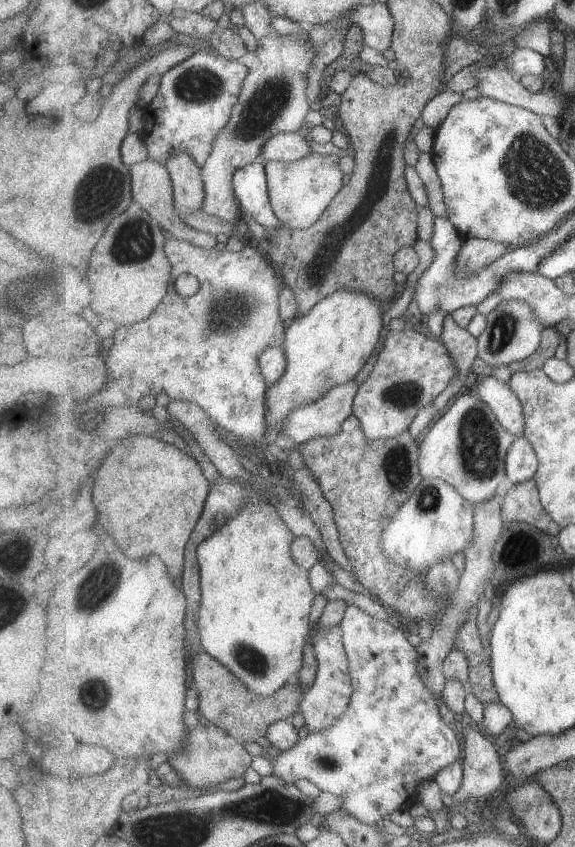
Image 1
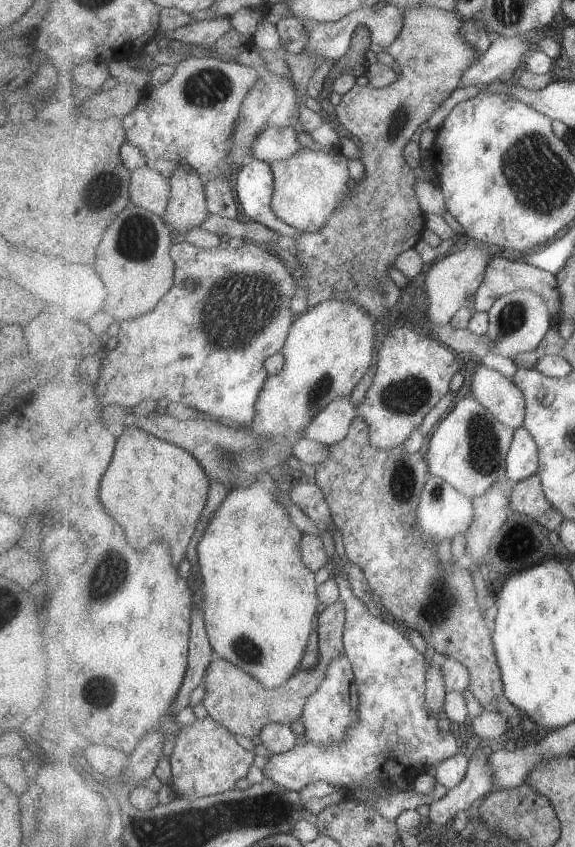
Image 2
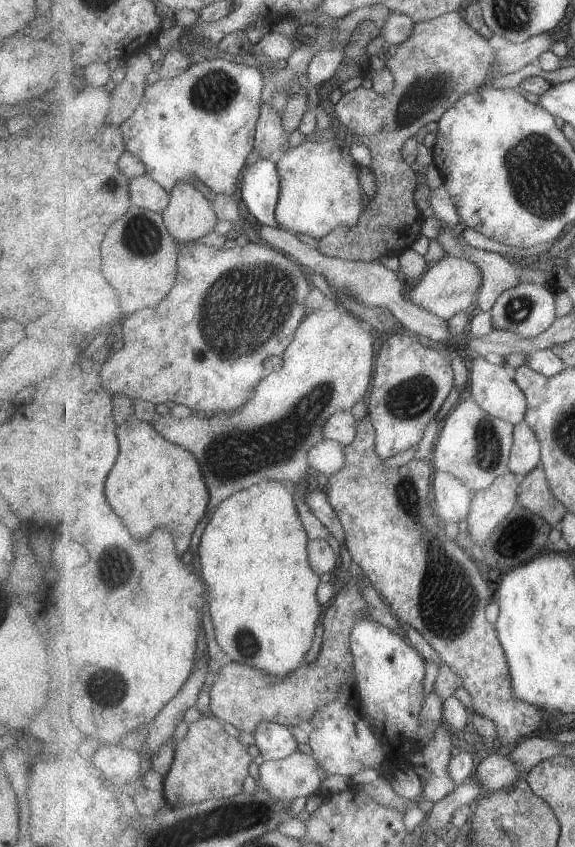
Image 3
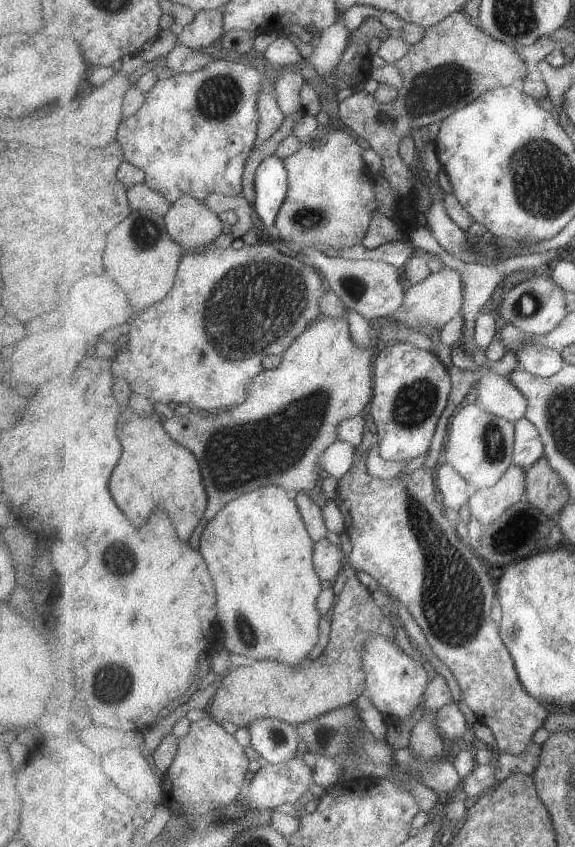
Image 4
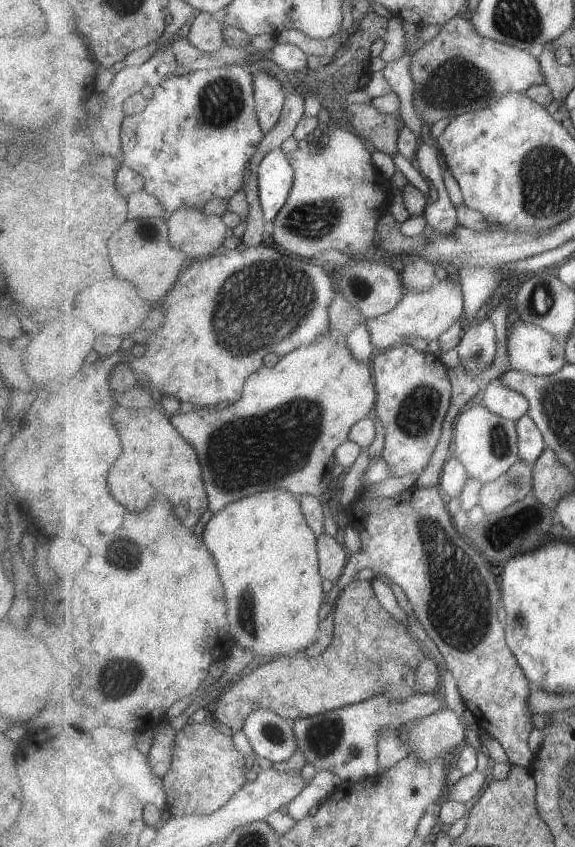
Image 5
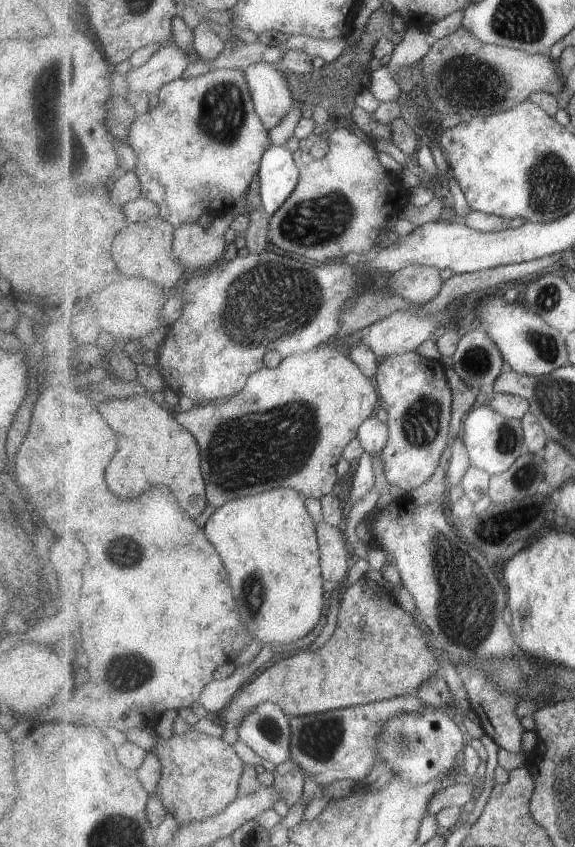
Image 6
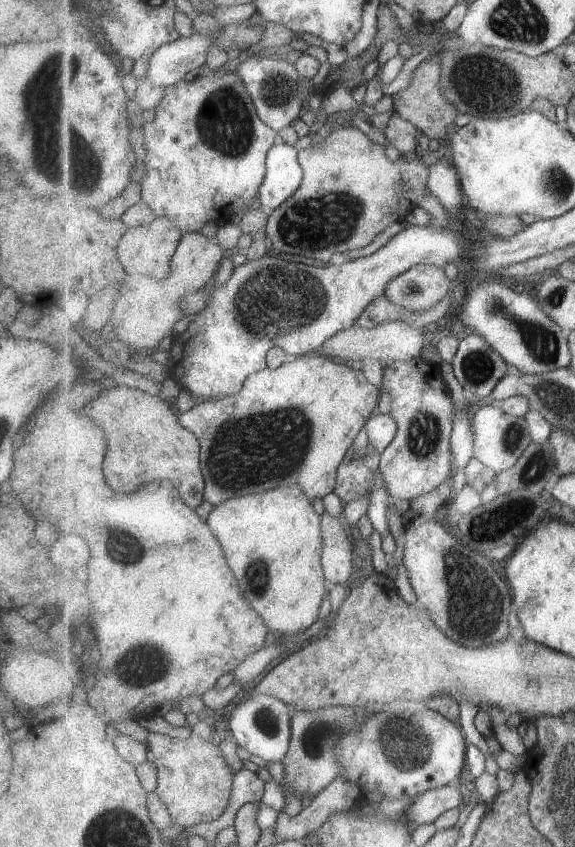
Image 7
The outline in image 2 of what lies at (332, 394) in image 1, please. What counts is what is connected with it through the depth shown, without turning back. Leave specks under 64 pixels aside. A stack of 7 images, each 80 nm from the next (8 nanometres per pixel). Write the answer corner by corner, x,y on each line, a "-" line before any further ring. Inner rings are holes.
339,396
325,406
305,428
305,439
326,445
345,440
353,420
358,416
357,409
349,400
350,396

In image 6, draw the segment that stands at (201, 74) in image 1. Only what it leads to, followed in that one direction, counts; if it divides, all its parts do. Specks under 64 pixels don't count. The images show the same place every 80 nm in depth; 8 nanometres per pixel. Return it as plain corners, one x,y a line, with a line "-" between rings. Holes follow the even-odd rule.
239,68
215,69
189,80
181,77
176,81
166,84
157,92
155,107
150,112
135,116
134,121
127,130
129,130
127,141
135,149
138,156
138,165
136,166
135,172
142,184
142,196
156,202
160,208
160,215
176,229
183,225
196,223
205,213
219,218
221,214
225,214
231,210
233,204
235,204
235,200
239,200
241,196
247,194
247,190
249,190
255,174
258,175
265,151
272,142
270,130
264,125
260,114
256,111
256,104
252,97
248,78
243,70

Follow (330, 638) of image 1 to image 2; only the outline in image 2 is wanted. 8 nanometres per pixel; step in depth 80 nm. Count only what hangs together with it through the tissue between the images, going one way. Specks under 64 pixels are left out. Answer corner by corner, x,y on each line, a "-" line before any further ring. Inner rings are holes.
345,654
335,658
327,666
326,677
320,687
309,698
308,704
302,714
302,722
305,726
305,738
319,745
342,743
346,738
347,729
355,726
360,710
360,698
356,674
353,672
351,661

